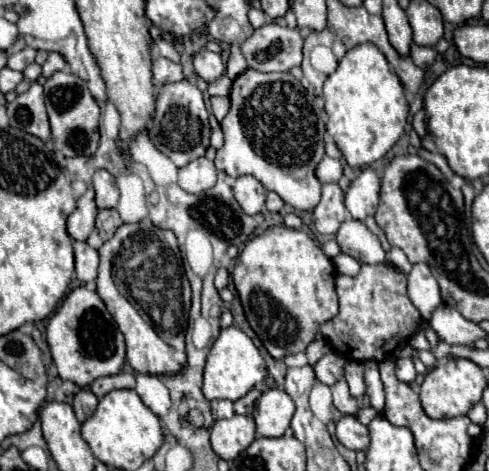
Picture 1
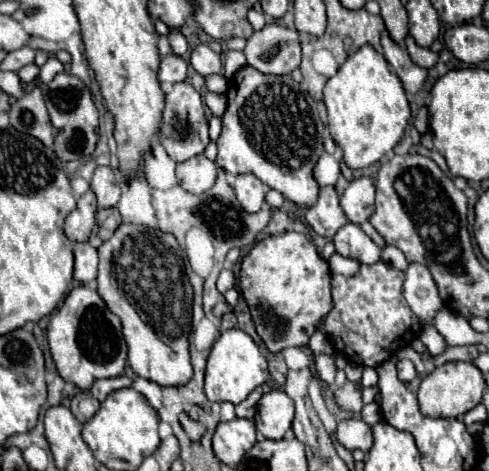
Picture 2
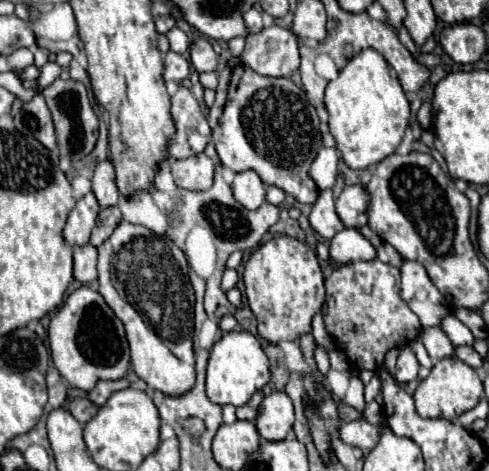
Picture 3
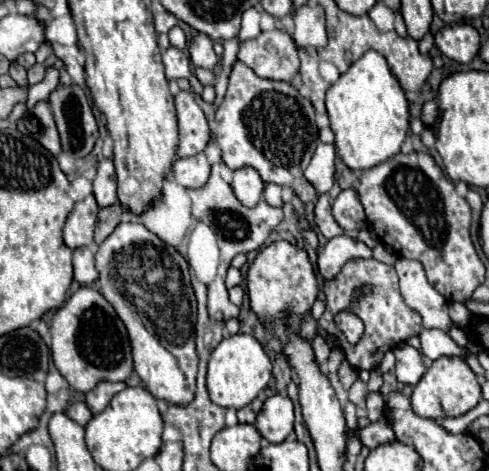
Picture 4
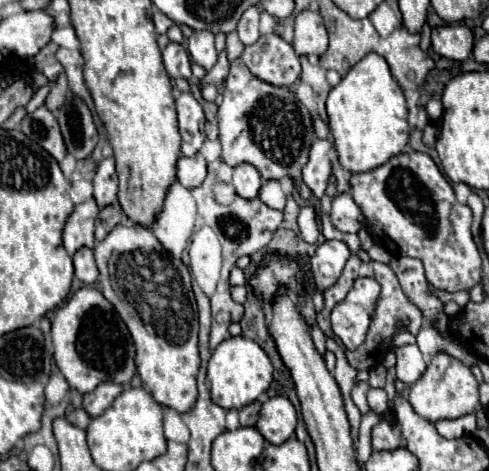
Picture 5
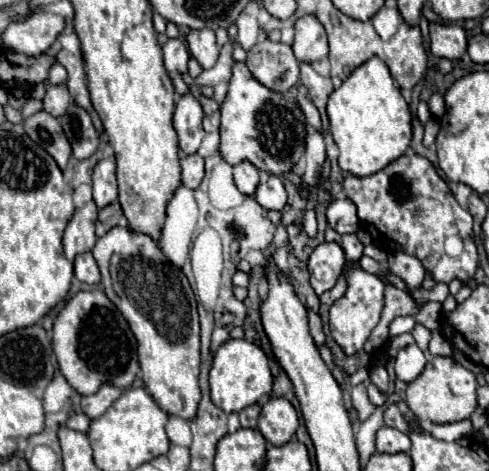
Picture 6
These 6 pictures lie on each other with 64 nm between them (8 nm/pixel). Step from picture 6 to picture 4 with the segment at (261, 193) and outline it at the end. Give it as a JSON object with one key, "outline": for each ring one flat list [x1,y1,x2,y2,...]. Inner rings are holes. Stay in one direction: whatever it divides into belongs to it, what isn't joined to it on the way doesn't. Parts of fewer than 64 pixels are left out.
{"outline":[[266,184,264,186,264,194,262,198,270,204,270,206,282,206,282,196,280,196,280,186,278,184]]}

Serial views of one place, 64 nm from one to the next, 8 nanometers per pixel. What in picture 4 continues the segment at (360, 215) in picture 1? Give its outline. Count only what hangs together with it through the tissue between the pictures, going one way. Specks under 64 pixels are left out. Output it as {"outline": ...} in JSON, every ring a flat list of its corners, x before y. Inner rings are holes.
{"outline":[[342,190,332,204,332,216,344,232,356,232,366,226,364,208,356,196,356,190]]}

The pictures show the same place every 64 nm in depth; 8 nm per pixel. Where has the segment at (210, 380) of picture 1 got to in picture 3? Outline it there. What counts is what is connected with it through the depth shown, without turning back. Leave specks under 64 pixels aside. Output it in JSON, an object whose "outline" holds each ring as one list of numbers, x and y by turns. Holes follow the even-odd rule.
{"outline":[[226,332,212,348,206,374,206,394,212,402,224,406,244,406,262,386,270,382,270,364,256,336,248,332]]}

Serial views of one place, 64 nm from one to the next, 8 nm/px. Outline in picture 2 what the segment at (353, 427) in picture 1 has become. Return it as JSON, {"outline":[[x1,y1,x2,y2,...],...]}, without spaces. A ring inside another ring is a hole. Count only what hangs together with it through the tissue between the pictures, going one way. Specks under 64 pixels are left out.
{"outline":[[348,418,338,422,338,430,336,430,336,440,346,446,348,450,356,450,360,448,362,452,368,452,374,444,374,436,372,436,372,426,368,426,366,422,362,422,360,418]]}

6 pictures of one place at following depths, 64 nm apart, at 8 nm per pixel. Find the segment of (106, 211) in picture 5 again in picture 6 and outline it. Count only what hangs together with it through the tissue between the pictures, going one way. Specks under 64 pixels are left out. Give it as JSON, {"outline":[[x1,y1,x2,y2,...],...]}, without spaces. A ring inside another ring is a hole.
{"outline":[[118,202,108,204,106,208,102,208,98,212,98,220,96,220,96,236,104,236,110,228,118,226,122,222,122,208]]}

